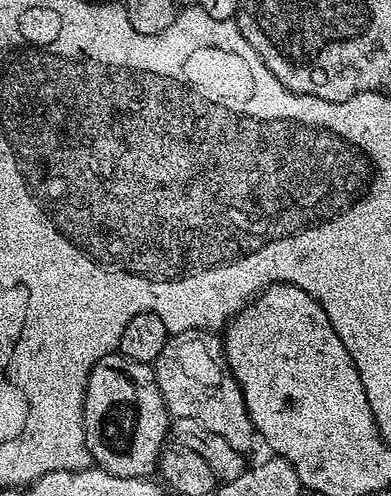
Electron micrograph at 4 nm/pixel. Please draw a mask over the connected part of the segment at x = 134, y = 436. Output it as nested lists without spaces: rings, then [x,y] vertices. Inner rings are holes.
[[[120,353],[105,355],[88,377],[82,416],[86,448],[101,471],[137,479],[155,474],[158,455],[172,427],[172,416],[164,405],[151,364],[137,363]]]

